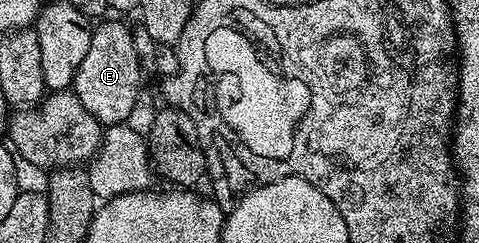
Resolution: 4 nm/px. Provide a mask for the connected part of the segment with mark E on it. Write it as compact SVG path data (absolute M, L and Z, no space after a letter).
M104 19L93 28L90 47L78 63L70 89L78 95L82 107L100 121L101 126L119 125L129 120L128 116L136 109L140 97L140 56L136 50L133 30L127 29L120 21Z

